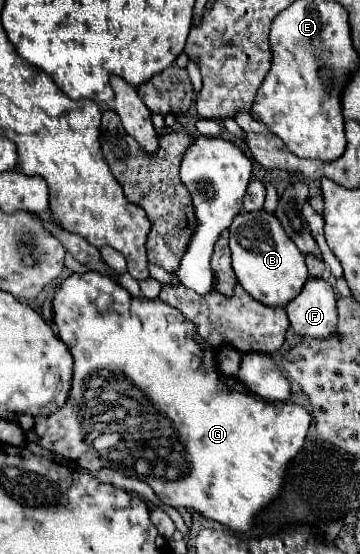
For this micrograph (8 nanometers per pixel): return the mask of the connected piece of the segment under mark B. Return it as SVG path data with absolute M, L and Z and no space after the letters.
M264 209L254 213L240 213L234 219L230 225L230 249L238 283L246 293L268 307L286 307L308 281L304 255L284 233L280 221Z

